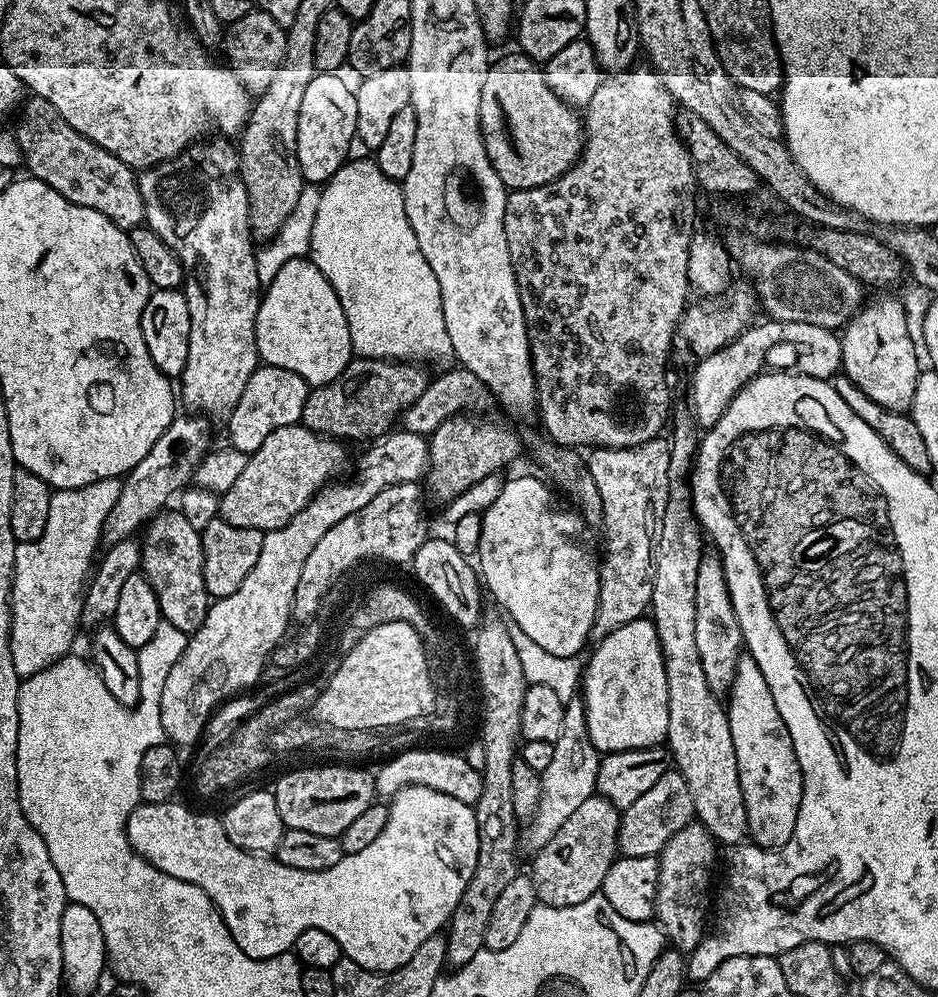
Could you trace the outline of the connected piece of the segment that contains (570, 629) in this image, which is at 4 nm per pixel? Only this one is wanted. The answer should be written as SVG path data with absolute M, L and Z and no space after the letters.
M516 476L513 480L505 479L503 481L498 498L494 498L494 502L480 516L480 525L482 526L482 538L480 539L480 551L478 553L478 559L480 559L478 572L482 577L482 584L487 595L489 592L501 604L499 607L506 613L507 619L511 623L522 626L523 632L530 638L534 638L534 642L538 642L538 646L542 646L542 650L550 650L550 654L555 656L579 657L581 655L580 651L584 648L584 643L589 643L592 634L594 614L598 610L598 590L600 589L600 566L597 557L592 557L591 550L580 545L580 535L586 531L584 517L580 515L575 507L563 508L552 497L551 490L538 477Z

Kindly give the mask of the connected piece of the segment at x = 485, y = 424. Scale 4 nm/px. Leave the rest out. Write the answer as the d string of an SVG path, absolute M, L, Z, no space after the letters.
M461 414L452 416L438 430L427 437L428 470L426 492L436 500L450 502L458 498L474 482L497 475L516 456L516 436L500 420L483 420L480 414Z

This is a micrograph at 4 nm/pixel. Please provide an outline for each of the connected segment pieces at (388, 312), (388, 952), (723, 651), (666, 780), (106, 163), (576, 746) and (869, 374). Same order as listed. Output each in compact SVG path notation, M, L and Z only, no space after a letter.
M349 159L328 183L320 188L321 202L314 220L310 259L326 274L350 326L350 342L357 357L370 360L403 360L428 362L452 356L450 338L442 314L442 294L430 262L414 238L414 230L406 218L404 190L397 181L386 178L375 159Z
M406 786L401 792L397 792L395 796L391 797L388 804L390 818L386 820L386 830L382 830L382 834L377 840L371 846L366 846L366 850L362 850L358 854L344 855L338 862L338 866L330 866L330 870L318 870L317 872L294 870L294 866L286 866L278 859L242 850L238 846L234 846L234 842L230 842L230 838L224 829L223 819L216 817L215 820L214 817L207 816L204 812L191 812L186 805L176 803L145 804L141 802L137 804L132 813L129 813L126 825L128 841L131 842L132 849L138 855L149 860L158 870L162 870L179 880L190 882L199 888L204 884L280 884L280 888L284 888L284 896L296 896L296 900L292 900L292 904L264 904L264 908L260 908L260 904L248 904L248 908L224 908L220 911L234 942L238 942L241 950L255 960L269 960L282 955L284 952L292 952L296 947L298 934L302 934L302 930L317 928L318 930L326 930L326 934L331 934L334 937L334 942L338 942L341 953L347 959L358 962L358 966L375 972L398 970L402 966L406 966L406 962L410 962L410 958L414 958L414 950L418 950L418 946L422 946L422 942L426 942L426 938L437 935L447 925L448 919L454 914L454 906L458 906L458 902L462 898L462 890L466 890L466 886L474 874L474 866L478 862L478 822L476 821L475 807L458 802L458 798L450 798L450 794L438 794L438 790L430 790L426 786Z
M714 552L705 553L699 560L695 587L694 642L697 643L706 682L717 696L725 695L732 686L732 679L742 655L744 635L734 614L724 567L719 555Z
M669 770L634 802L634 806L623 809L618 830L618 852L620 856L630 858L659 857L660 851L687 824L693 823L696 815L694 798L690 796L690 786L686 786L686 778L675 770Z
M41 96L25 99L19 114L20 121L14 125L14 131L18 146L22 146L23 167L32 171L29 172L31 179L46 182L46 186L58 190L58 194L78 206L106 214L119 228L131 230L145 223L140 181L129 164L78 134Z
M577 698L564 705L562 734L558 734L552 745L554 755L550 766L546 766L546 770L540 773L542 794L538 810L520 829L520 847L529 854L540 852L542 846L546 846L546 842L550 842L550 838L554 838L557 830L566 823L566 818L574 814L575 808L582 806L582 802L586 802L586 798L590 798L596 792L602 753L592 745L588 737L583 699Z
M892 294L877 295L880 296L877 300L869 299L853 312L851 320L839 333L842 372L851 378L858 390L862 390L862 394L866 394L866 398L878 402L878 406L886 406L886 410L895 412L908 412L914 402L914 390L922 365L916 357L917 341L916 344L912 341L912 332L908 329L908 316L903 306L888 295Z

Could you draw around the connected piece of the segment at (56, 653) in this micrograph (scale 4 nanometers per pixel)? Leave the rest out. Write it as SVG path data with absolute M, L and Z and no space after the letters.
M117 477L102 478L81 488L61 488L53 491L50 498L50 518L46 518L46 530L42 538L34 542L16 545L14 558L14 582L12 583L12 653L14 666L22 678L27 678L46 670L55 660L69 655L76 640L76 628L81 627L80 611L84 605L84 589L94 568L98 550L101 547L102 533L106 516L118 502L121 481Z

